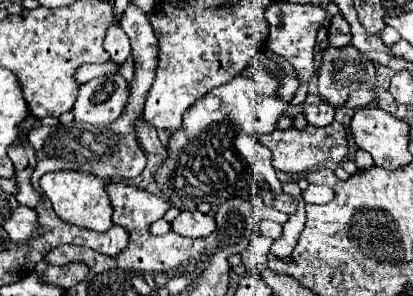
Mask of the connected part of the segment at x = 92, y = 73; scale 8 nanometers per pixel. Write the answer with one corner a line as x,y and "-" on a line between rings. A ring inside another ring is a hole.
107,61
107,65
81,65
77,71
75,71
75,83
77,85
83,85
87,79
93,79
97,75
105,75
105,73
117,73
119,65
115,65
113,61

